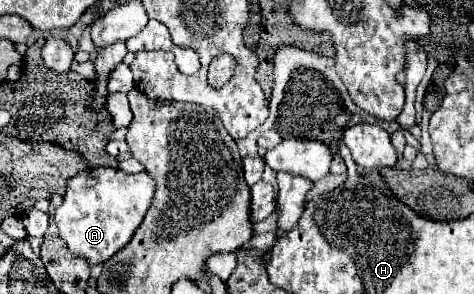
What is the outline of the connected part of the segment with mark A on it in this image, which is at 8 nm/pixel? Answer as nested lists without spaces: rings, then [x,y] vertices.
[[[93,168],[79,172],[67,184],[63,204],[55,210],[59,236],[75,256],[87,258],[89,264],[103,264],[119,252],[135,234],[151,204],[155,180],[147,172],[127,174],[115,168]]]

